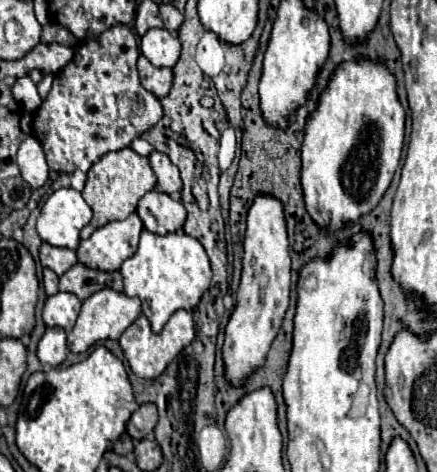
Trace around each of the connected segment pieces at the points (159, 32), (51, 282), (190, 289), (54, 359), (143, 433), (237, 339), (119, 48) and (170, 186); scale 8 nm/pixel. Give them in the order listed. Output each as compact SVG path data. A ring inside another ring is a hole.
M164 28L148 30L140 40L140 52L158 68L174 66L180 56L180 40Z
M44 268L44 290L48 296L58 292L58 276L50 268Z
M142 230L136 254L122 264L120 272L124 276L124 294L138 296L142 300L142 312L150 320L154 332L160 332L176 310L192 310L212 280L212 270L204 246L182 230L162 236Z
M46 328L40 344L38 344L38 358L42 364L60 366L68 354L66 346L66 332L62 328Z
M142 404L130 418L128 422L128 434L134 438L134 442L146 438L146 436L152 436L154 428L156 428L156 422L158 422L158 412L156 412L156 406L154 404Z
M256 196L246 218L242 280L236 294L236 308L226 326L226 340L222 356L226 364L226 378L240 386L246 376L264 364L266 352L274 342L282 318L288 310L290 296L290 250L286 236L284 206L274 196Z
M114 24L96 40L76 48L74 58L54 76L52 90L32 118L32 136L42 144L48 168L58 174L88 168L106 152L116 152L162 118L162 106L138 78L138 44L124 24Z
M152 152L150 156L150 164L152 170L158 178L158 190L172 194L172 192L180 192L182 190L182 180L180 180L180 172L178 168L170 162L170 158L164 152Z

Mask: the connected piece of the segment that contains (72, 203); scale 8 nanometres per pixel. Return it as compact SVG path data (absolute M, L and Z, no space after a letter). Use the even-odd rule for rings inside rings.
M74 188L56 190L40 210L38 234L52 246L76 250L80 244L80 230L90 222L92 210L82 194Z

